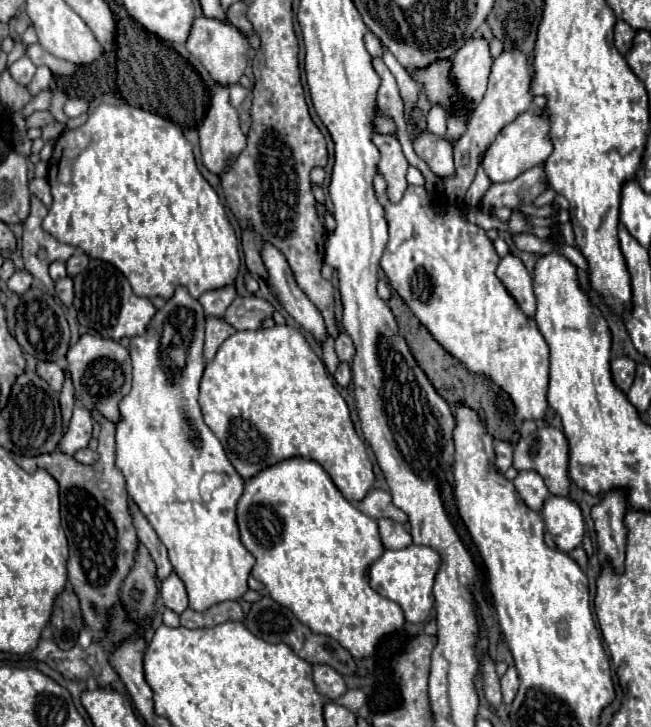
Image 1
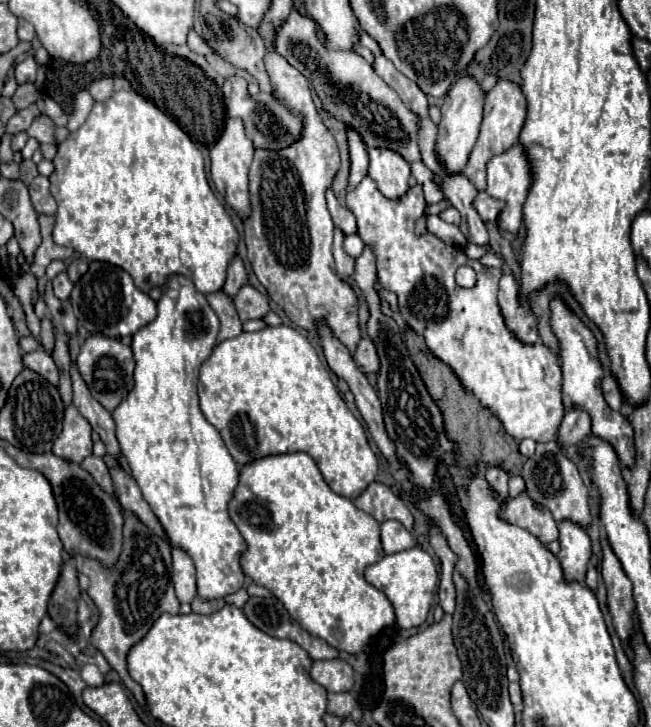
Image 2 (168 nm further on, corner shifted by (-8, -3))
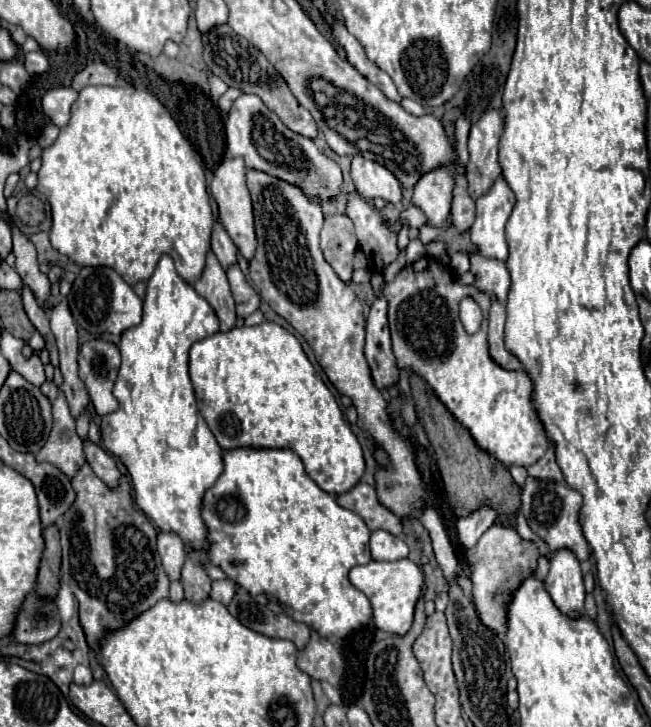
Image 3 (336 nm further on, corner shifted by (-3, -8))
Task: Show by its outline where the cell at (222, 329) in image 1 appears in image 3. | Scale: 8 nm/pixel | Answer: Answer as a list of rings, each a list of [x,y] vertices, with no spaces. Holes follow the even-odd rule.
[[[209,252],[205,272],[193,284],[193,288],[215,310],[219,324],[221,324],[221,332],[229,332],[235,326],[235,302],[233,302],[233,296],[231,296],[231,290],[229,290],[227,274],[221,268],[221,264],[215,260],[213,252]]]

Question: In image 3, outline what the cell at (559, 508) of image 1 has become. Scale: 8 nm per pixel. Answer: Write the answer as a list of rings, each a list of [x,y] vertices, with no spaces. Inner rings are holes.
[[[561,548],[553,554],[551,570],[545,578],[545,588],[547,580],[549,580],[549,594],[561,612],[575,616],[583,610],[585,602],[583,574],[577,556],[569,548]]]

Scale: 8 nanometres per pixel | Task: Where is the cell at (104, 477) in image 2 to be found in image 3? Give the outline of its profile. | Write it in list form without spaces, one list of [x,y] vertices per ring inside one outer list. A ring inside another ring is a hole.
[[[83,464],[81,470],[73,478],[77,500],[75,508],[67,512],[61,520],[61,548],[63,548],[63,582],[71,588],[79,602],[79,622],[85,632],[87,644],[99,652],[101,642],[105,634],[113,630],[125,628],[131,620],[135,620],[139,614],[153,608],[159,600],[169,598],[169,578],[163,570],[159,552],[157,552],[157,528],[149,522],[149,518],[133,510],[131,496],[129,496],[129,484],[123,478],[123,494],[111,494],[111,490],[95,476],[89,464]]]

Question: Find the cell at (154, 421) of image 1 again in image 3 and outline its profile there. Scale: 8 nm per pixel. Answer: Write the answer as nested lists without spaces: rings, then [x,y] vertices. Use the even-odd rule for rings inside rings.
[[[163,256],[147,282],[141,324],[125,330],[119,342],[123,362],[113,390],[119,408],[113,414],[103,416],[101,420],[101,442],[107,452],[117,456],[125,464],[135,490],[137,506],[161,532],[177,534],[183,540],[187,552],[197,550],[203,556],[211,548],[209,528],[201,518],[203,494],[223,474],[223,450],[219,448],[213,432],[207,428],[203,416],[197,410],[195,390],[189,380],[189,350],[195,342],[217,332],[219,320],[213,308],[193,290],[191,284],[183,282],[177,276],[173,260],[169,256]]]

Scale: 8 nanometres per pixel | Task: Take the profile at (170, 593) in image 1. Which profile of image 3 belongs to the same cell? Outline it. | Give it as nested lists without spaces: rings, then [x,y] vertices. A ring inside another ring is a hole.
[[[159,532],[157,550],[161,554],[169,580],[181,580],[181,568],[185,564],[187,554],[185,554],[185,546],[179,540],[179,536],[171,532]]]

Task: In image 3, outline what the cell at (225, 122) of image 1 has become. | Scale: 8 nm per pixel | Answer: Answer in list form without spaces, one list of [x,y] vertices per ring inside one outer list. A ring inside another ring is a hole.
[[[225,156],[223,162],[213,170],[213,180],[211,180],[211,194],[219,206],[219,218],[231,236],[231,240],[237,244],[241,254],[249,260],[255,252],[255,228],[253,228],[253,208],[251,208],[251,198],[249,190],[245,186],[245,162],[243,158],[233,158]]]

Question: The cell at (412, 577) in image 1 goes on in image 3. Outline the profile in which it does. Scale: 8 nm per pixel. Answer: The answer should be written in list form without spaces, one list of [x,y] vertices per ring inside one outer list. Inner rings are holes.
[[[409,558],[395,560],[395,562],[375,562],[373,560],[365,566],[355,566],[349,572],[349,580],[357,590],[361,590],[371,600],[373,624],[379,630],[401,634],[401,636],[409,632],[413,624],[413,616],[415,616],[415,606],[425,588],[425,574],[419,564],[415,564]]]

